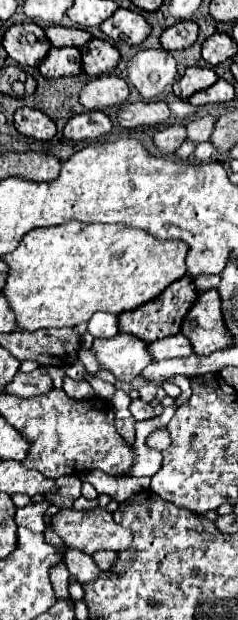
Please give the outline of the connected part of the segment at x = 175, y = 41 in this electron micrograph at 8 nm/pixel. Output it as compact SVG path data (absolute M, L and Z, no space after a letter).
M179 21L175 23L173 27L167 27L159 41L161 41L161 47L167 49L167 51L179 51L179 49L187 49L195 43L197 39L197 23L193 21Z

